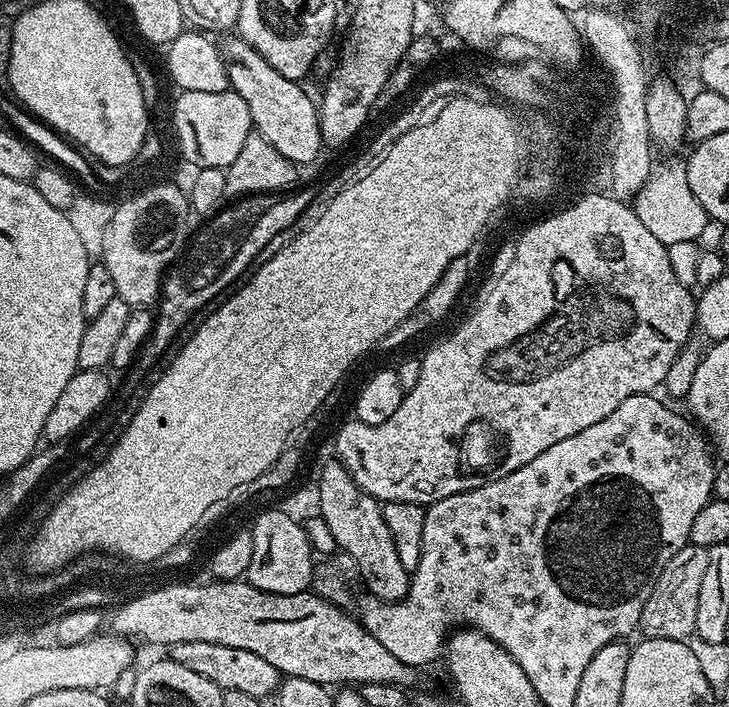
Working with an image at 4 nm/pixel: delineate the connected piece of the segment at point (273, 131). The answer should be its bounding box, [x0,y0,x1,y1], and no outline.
[223,38,322,164]

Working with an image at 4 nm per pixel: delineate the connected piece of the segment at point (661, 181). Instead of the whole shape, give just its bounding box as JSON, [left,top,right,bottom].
[632,159,710,242]

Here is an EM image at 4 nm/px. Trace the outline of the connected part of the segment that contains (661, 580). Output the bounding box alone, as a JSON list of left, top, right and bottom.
[640,543,708,640]

